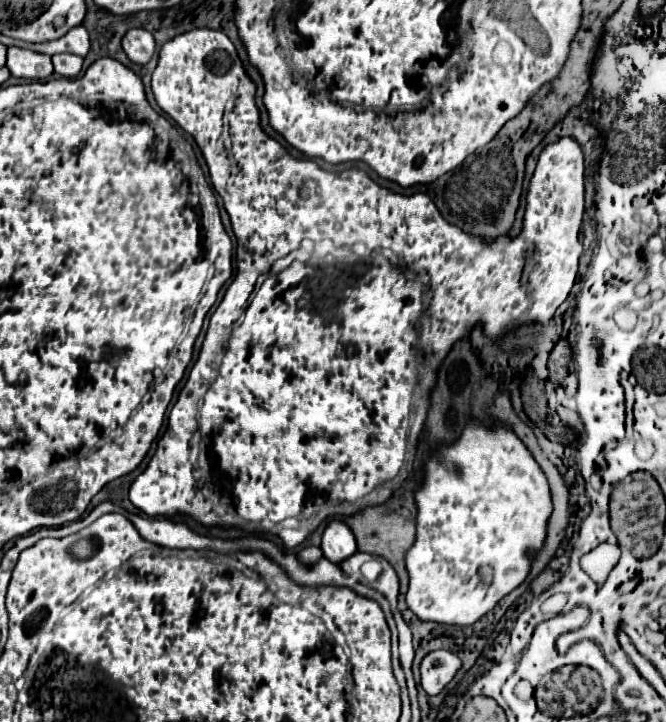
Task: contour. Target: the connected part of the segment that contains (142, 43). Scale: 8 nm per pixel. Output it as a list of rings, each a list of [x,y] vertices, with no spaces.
[[[132,28],[124,34],[122,48],[134,64],[146,64],[154,54],[154,38],[144,28]]]

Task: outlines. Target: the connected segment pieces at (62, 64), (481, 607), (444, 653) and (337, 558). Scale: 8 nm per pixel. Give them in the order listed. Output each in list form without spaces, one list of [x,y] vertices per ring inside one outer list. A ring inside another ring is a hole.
[[[54,54],[54,72],[64,78],[76,78],[78,72],[82,70],[82,58],[74,54]]]
[[[468,416],[466,428],[464,428],[464,432],[460,434],[458,440],[454,440],[452,444],[438,444],[432,450],[430,460],[424,464],[422,486],[414,492],[414,500],[416,500],[416,508],[418,508],[416,540],[404,556],[406,570],[408,570],[408,576],[410,576],[410,610],[424,622],[438,622],[438,624],[448,624],[448,626],[473,625],[482,616],[492,612],[494,606],[504,596],[508,596],[512,590],[516,590],[528,578],[538,550],[542,550],[544,544],[546,544],[546,526],[548,526],[548,520],[550,520],[552,510],[554,510],[548,478],[542,472],[542,468],[538,466],[538,462],[534,460],[532,452],[522,444],[522,440],[512,430],[508,430],[504,426],[504,422],[500,422],[500,420],[496,420],[492,426],[488,426],[484,420],[478,420],[478,418],[472,418],[472,416]]]
[[[436,650],[430,652],[422,664],[420,664],[420,672],[422,672],[422,688],[430,694],[436,696],[442,692],[444,686],[450,684],[450,680],[456,676],[456,672],[462,668],[462,660],[448,652],[448,650]]]
[[[332,520],[322,534],[322,552],[332,562],[342,562],[356,554],[356,540],[352,530],[344,522]]]

